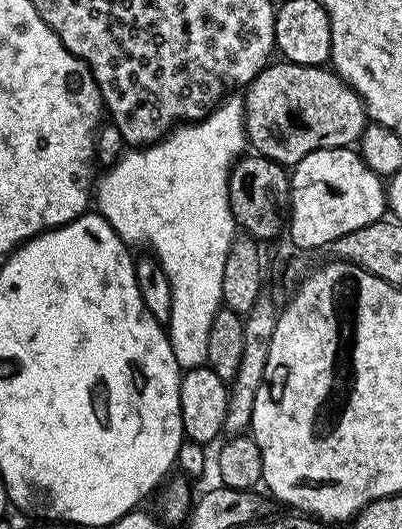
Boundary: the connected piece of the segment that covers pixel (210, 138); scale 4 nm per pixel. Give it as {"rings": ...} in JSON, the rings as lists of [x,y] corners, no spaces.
{"rings":[[[231,94],[220,100],[217,107],[203,120],[184,122],[172,128],[162,140],[124,151],[122,158],[110,165],[104,171],[107,172],[104,176],[102,173],[98,177],[93,192],[94,203],[99,203],[99,215],[107,219],[109,226],[117,230],[120,238],[128,242],[151,240],[150,251],[159,261],[159,267],[165,270],[173,290],[169,335],[173,354],[183,370],[201,368],[207,363],[209,326],[213,326],[213,318],[219,313],[223,303],[221,274],[225,270],[225,254],[229,254],[229,246],[237,235],[237,225],[229,206],[227,183],[231,165],[244,155],[247,147],[247,131],[243,125],[243,97]]]}

